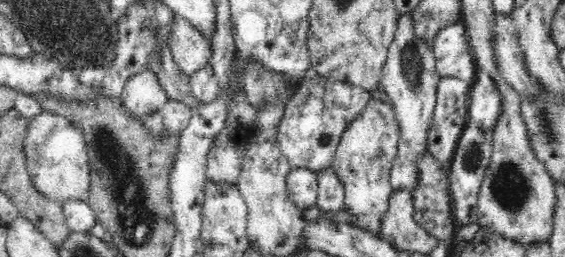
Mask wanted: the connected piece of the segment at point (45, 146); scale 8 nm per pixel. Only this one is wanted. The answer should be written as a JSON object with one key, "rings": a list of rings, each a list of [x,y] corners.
{"rings":[[[44,111],[30,120],[25,136],[25,157],[32,184],[39,193],[42,193],[42,196],[56,200],[62,207],[66,200],[78,199],[87,203],[90,193],[88,149],[83,131],[70,123],[66,117]]]}

